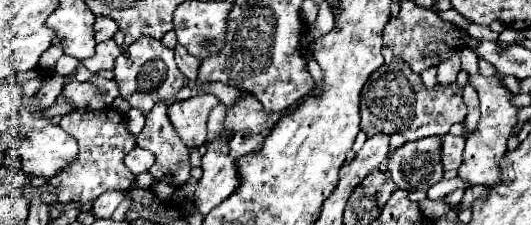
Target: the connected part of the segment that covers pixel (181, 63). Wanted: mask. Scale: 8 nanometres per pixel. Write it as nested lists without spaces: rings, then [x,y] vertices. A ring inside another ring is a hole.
[[[176,45],[174,53],[176,53],[176,65],[178,65],[178,69],[180,69],[188,79],[196,79],[196,77],[198,77],[200,61],[194,59],[194,55],[190,55],[182,45]]]

